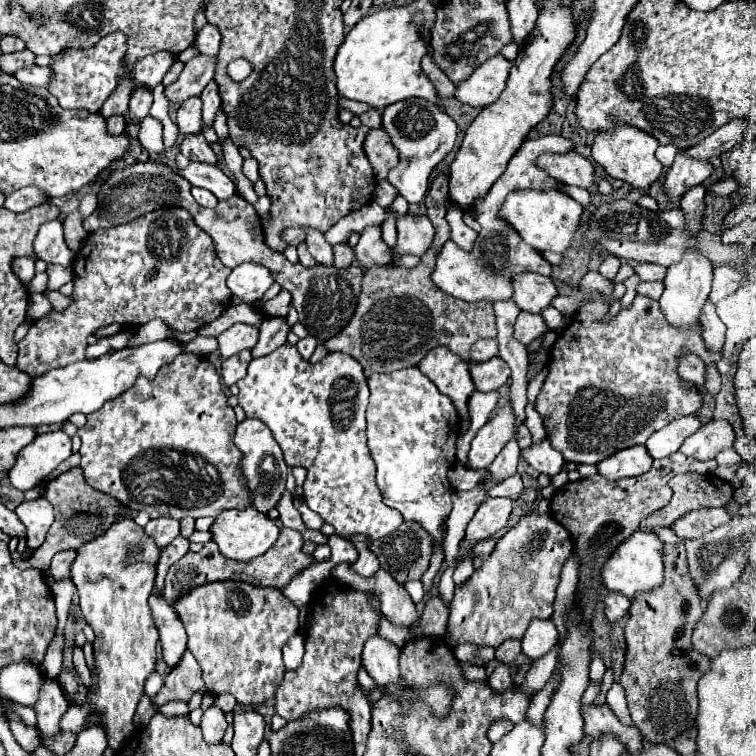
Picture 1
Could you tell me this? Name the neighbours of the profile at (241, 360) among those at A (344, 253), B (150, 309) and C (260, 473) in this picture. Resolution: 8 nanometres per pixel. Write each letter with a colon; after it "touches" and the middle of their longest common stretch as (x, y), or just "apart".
A: apart
B: apart
C: apart

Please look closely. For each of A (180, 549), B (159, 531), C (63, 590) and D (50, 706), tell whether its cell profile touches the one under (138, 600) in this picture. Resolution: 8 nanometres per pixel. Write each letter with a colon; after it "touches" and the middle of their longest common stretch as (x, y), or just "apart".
A: touches (158, 559)
B: touches (152, 538)
C: touches (75, 588)
D: touches (61, 718)

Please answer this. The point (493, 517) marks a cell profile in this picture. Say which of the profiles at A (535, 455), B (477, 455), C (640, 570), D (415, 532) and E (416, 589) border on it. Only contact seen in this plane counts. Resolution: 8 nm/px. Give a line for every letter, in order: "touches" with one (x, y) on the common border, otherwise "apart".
A: apart
B: apart
C: apart
D: apart
E: apart

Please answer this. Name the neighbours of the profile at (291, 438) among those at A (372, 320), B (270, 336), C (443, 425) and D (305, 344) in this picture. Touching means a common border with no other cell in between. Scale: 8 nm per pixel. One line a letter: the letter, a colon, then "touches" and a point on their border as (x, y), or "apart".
A: touches (352, 356)
B: touches (271, 352)
C: touches (372, 457)
D: touches (300, 354)

